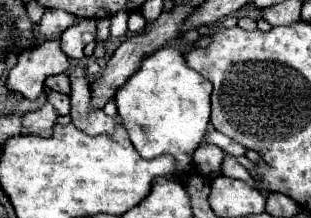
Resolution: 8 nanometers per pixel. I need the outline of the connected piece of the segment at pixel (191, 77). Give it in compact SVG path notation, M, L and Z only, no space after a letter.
M164 46L142 60L140 68L118 88L114 102L122 126L128 130L140 156L156 158L170 154L176 158L178 168L192 172L192 154L204 140L210 118L210 94L212 84L188 68L184 54L172 46Z

